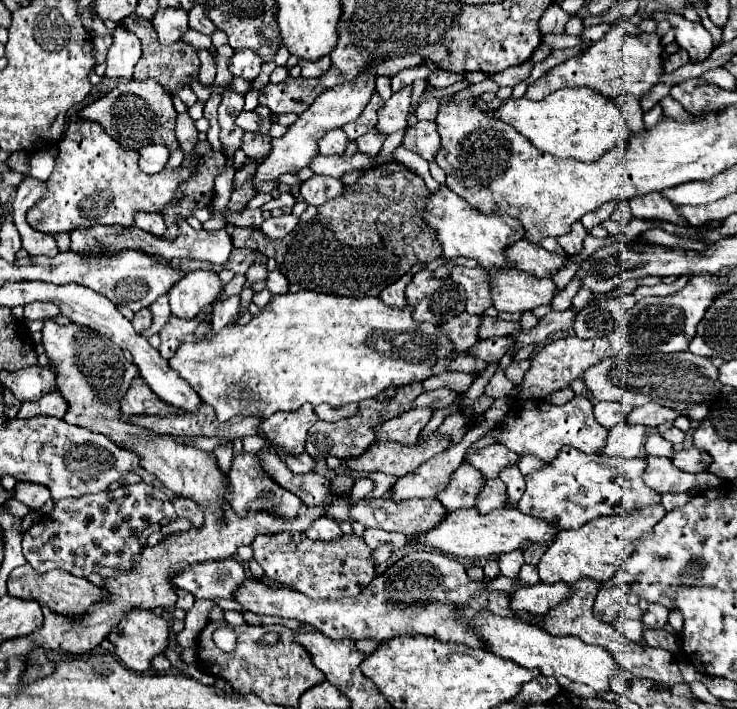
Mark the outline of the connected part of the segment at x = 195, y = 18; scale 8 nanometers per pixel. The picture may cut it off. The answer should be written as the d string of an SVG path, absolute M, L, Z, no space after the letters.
M193 6L191 8L191 12L189 12L189 26L193 28L193 30L197 30L197 32L201 32L201 34L207 34L207 36L211 36L213 32L215 32L215 26L213 26L213 22L205 16L205 12L203 12L203 6Z

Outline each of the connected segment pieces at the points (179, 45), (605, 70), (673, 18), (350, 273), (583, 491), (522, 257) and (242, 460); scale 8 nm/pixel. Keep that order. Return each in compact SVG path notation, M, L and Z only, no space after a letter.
M137 14L127 16L127 18L123 20L123 26L125 26L129 32L133 32L133 34L141 40L141 46L143 46L143 56L141 56L139 64L135 66L135 74L133 74L135 80L147 80L147 78L151 78L151 80L159 82L159 84L161 84L167 92L171 92L171 94L177 92L181 86L189 86L193 80L197 80L201 62L199 62L197 52L195 52L189 44L185 44L185 42L175 42L173 46L163 46L163 44L159 44L157 34L155 34L155 28L151 26L151 22L147 22L145 18L139 18Z
M611 26L611 30L593 46L589 46L585 52L577 54L571 60L565 60L563 64L555 66L551 72L547 72L543 78L533 82L525 96L531 100L541 100L543 96L567 88L567 86L587 86L605 98L617 98L619 94L631 94L639 98L641 94L649 92L655 82L659 82L659 76L663 74L661 64L661 36L657 32L651 34L627 34L621 26Z
M653 14L653 20L669 20L671 28L677 32L677 42L683 50L689 52L691 62L703 62L713 52L713 38L711 34L695 22L685 20L679 14Z
M393 160L369 168L359 176L355 184L347 184L343 188L343 194L317 208L317 216L311 222L299 222L297 228L283 240L267 238L261 230L235 228L231 232L235 248L255 248L265 256L273 256L287 280L291 284L301 286L301 290L355 298L379 296L381 290L391 286L403 274L407 274L413 264L431 262L441 256L441 246L435 238L435 230L431 230L431 226L427 226L423 218L423 206L427 206L427 194L431 194L431 190L425 186L423 178L411 172L405 164Z
M563 446L555 456L555 462L547 462L543 468L525 476L527 488L517 508L533 518L543 518L565 528L579 528L599 516L611 516L619 512L629 512L633 506L657 504L661 496L647 488L641 474L645 472L645 460L633 458L607 458L601 454L583 454L571 446Z
M519 240L513 246L507 248L505 254L511 262L515 262L515 266L519 266L519 270L533 274L535 278L545 278L545 276L553 276L557 270L561 270L565 266L565 262L569 260L567 254L555 254L545 250L541 244L535 242L527 242L527 240Z
M251 452L233 454L233 462L227 472L227 482L229 482L227 484L227 502L239 516L245 516L249 508L269 510L283 518L293 518L299 512L301 500L295 494L281 488L277 482L271 482L271 478L267 478L267 474L263 474L263 470L259 470L259 462L255 462L255 454L251 454Z

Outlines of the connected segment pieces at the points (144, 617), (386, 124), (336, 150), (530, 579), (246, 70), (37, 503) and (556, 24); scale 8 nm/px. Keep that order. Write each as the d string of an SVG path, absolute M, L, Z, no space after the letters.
M133 608L129 610L123 620L113 628L109 634L109 642L115 646L115 656L133 672L147 672L151 668L151 658L161 654L169 646L169 624L165 618L157 616L153 610L147 608Z
M405 86L403 90L395 92L383 106L383 110L379 110L377 118L377 130L383 134L391 134L397 130L405 130L407 128L407 112L411 106L411 86Z
M329 130L321 140L319 140L319 148L321 154L343 154L347 148L347 136L343 130Z
M526 563L521 567L517 579L520 581L520 583L529 585L535 585L540 582L540 577L537 568Z
M239 50L229 58L229 72L233 76L241 76L249 82L253 82L259 76L261 70L261 58L255 56L253 50Z
M17 482L15 484L15 500L25 502L33 510L39 510L49 498L51 498L49 490L39 484L33 484L33 482Z
M553 4L539 20L541 34L565 34L565 24L569 20L569 14L561 10L561 6Z

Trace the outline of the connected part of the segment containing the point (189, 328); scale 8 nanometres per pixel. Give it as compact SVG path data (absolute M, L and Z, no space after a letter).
M169 316L169 322L163 326L163 342L159 346L159 352L165 360L171 360L171 354L183 344L183 342L195 342L195 328L199 326L197 320L179 320L175 316Z

